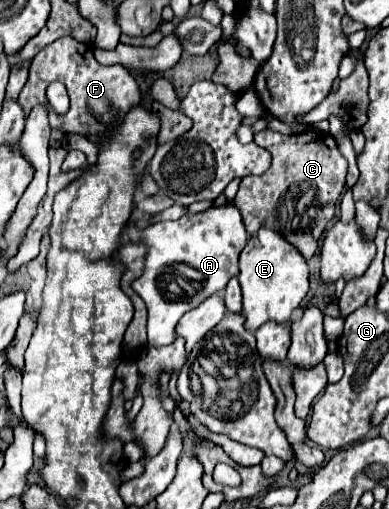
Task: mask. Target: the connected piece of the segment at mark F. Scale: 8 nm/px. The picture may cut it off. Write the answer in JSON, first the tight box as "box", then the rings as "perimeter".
{"box":[19,37,141,135],"perimeter":[[[69,37],[57,39],[55,43],[43,47],[35,55],[33,69],[29,71],[29,79],[23,87],[23,91],[19,93],[19,103],[25,109],[25,113],[29,113],[37,103],[45,103],[47,85],[53,81],[61,81],[67,87],[67,93],[71,99],[71,107],[65,115],[57,115],[55,111],[49,113],[51,127],[61,129],[63,133],[71,133],[71,131],[79,133],[79,135],[105,133],[107,127],[97,121],[97,117],[95,117],[97,113],[105,113],[105,111],[109,111],[109,107],[115,107],[119,111],[119,117],[123,117],[125,109],[129,109],[133,103],[141,101],[141,89],[129,75],[125,75],[125,67],[99,65],[93,59],[91,45],[77,43],[75,39],[69,39]]]}

